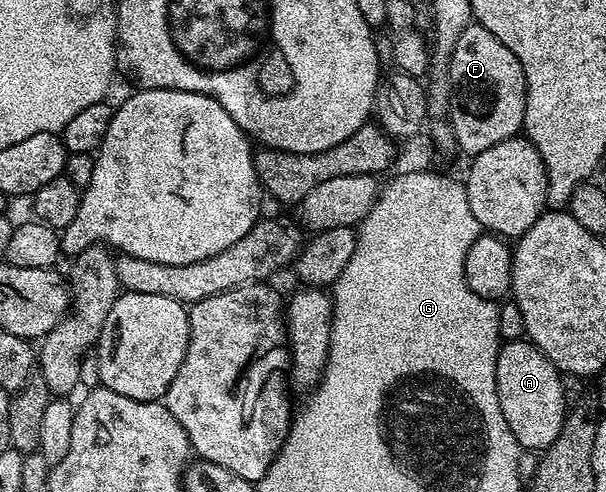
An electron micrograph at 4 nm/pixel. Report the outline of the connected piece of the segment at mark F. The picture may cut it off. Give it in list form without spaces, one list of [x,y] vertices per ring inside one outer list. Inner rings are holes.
[[[472,23],[461,31],[461,39],[457,39],[453,47],[450,75],[449,120],[460,150],[474,155],[485,151],[485,147],[493,147],[493,143],[516,136],[522,130],[527,94],[525,71],[517,55],[513,55],[513,51],[509,51],[493,31],[485,31],[485,27],[478,23]]]

